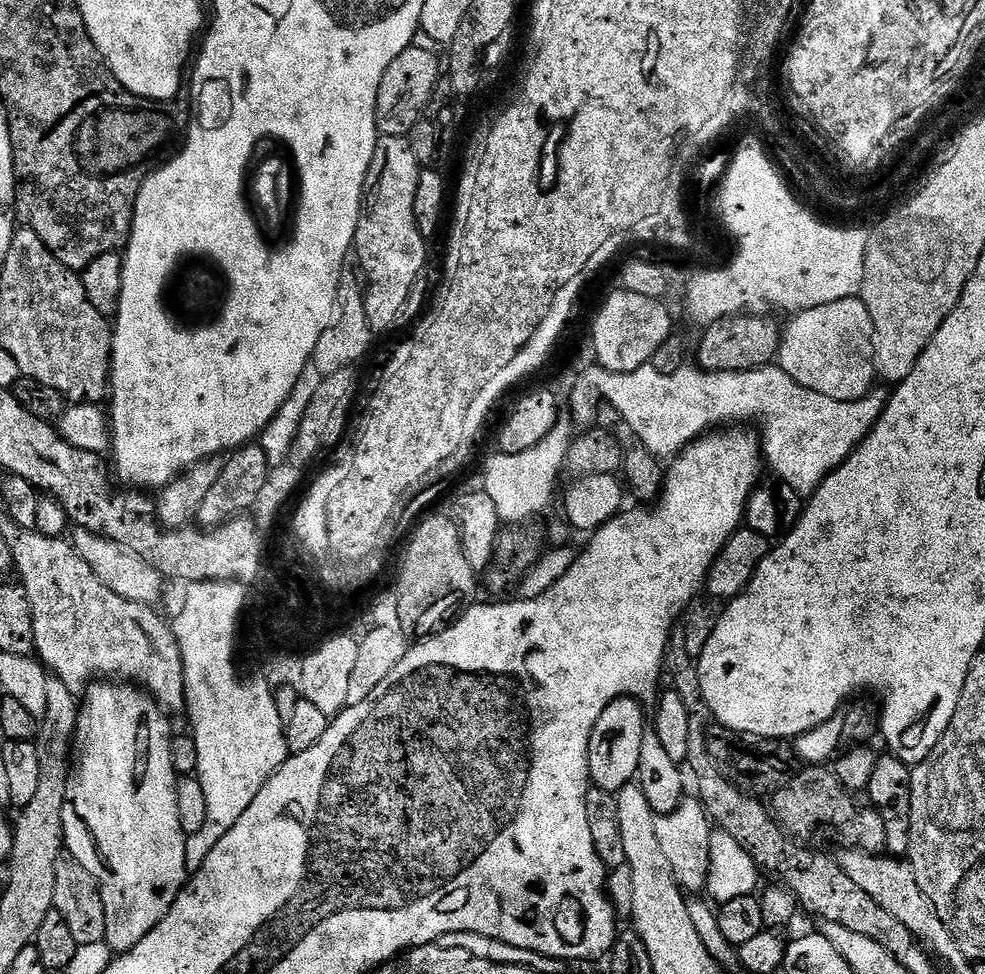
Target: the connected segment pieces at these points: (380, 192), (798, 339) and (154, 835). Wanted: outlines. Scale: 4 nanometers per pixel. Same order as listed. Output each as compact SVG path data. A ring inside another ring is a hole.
M385 136L379 141L378 152L384 156L384 165L380 168L380 181L376 184L376 197L367 205L361 215L356 231L354 256L360 259L359 271L364 271L366 281L366 318L373 333L388 332L396 324L400 311L408 304L412 296L412 287L416 279L424 272L424 263L428 260L429 241L418 228L415 214L415 202L418 198L418 184L422 165L408 136Z
M851 296L838 302L826 302L826 306L814 306L805 312L797 312L792 320L782 328L778 366L798 382L798 386L806 386L806 390L814 390L826 398L834 398L838 402L854 402L861 400L873 391L877 383L876 375L876 331L870 318L870 310L866 310L864 301Z
M97 682L83 693L82 703L77 714L77 730L74 743L74 755L71 757L71 772L66 786L65 805L62 808L62 826L64 827L64 848L67 855L73 856L83 868L90 873L100 887L102 894L102 906L106 910L106 934L104 939L113 953L123 954L138 946L166 914L170 914L170 906L178 898L178 894L190 879L190 873L186 866L186 837L182 830L182 822L178 818L178 794L176 793L176 781L178 779L172 761L172 741L174 731L169 713L156 703L153 696L147 691L133 686L128 682Z

